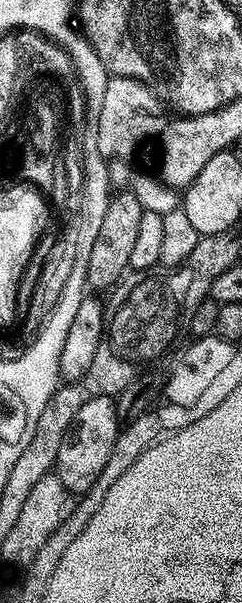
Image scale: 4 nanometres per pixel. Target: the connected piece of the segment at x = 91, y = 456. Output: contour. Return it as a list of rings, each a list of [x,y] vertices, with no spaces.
[[[96,397],[75,415],[71,427],[63,435],[63,443],[59,443],[59,455],[55,466],[55,475],[75,495],[85,494],[99,479],[107,459],[111,456],[111,449],[115,445],[119,432],[119,418],[117,416],[117,403],[112,397]]]

